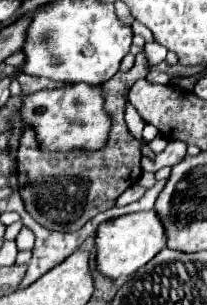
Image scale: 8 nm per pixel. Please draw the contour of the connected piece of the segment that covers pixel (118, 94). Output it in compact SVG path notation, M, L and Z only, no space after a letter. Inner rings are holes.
M144 51L136 55L134 67L130 71L118 71L114 79L106 81L102 85L106 95L106 109L112 115L112 133L108 139L108 145L102 151L74 151L70 155L62 153L44 153L38 151L38 143L34 139L34 131L24 129L24 139L20 139L18 145L18 191L24 201L26 211L40 223L42 227L50 231L78 231L82 229L94 215L114 207L116 199L134 185L140 175L140 141L132 137L132 133L126 127L124 121L124 109L126 109L126 93L128 89L138 81L144 79L150 71L148 59Z

